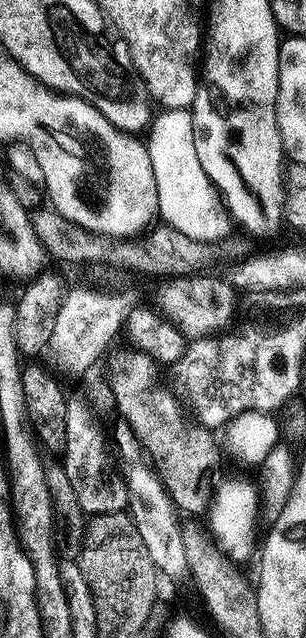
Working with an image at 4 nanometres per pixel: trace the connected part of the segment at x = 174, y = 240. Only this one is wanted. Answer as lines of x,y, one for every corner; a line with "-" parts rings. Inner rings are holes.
52,206
44,207
39,209
38,212
32,213
31,220
37,223
34,234
37,235
39,242
44,246
46,257
53,259
54,256
55,259
62,260
65,264
79,264
83,260
87,260
93,264
99,262
119,268
127,268
131,272
142,272
145,276
172,278
175,276
213,274
218,271
216,268
228,269
251,255
248,244
250,241
244,235
241,235
241,237
230,234
224,240
203,242
195,238
187,238
187,234
179,234
179,230
175,230
169,224
161,222
144,238
126,238
122,241
116,241
83,230
75,222
63,218
63,214
56,212

